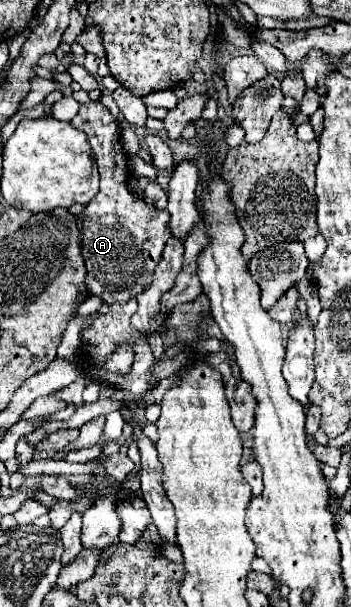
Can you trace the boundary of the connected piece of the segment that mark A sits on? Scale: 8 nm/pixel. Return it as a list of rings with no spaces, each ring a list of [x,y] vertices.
[[[100,99],[80,105],[80,111],[70,123],[88,135],[100,171],[100,191],[78,217],[78,227],[82,231],[82,257],[86,265],[84,283],[88,295],[100,297],[104,303],[126,303],[150,287],[154,269],[170,237],[166,231],[170,217],[166,211],[160,211],[130,193],[130,169],[128,157],[120,143],[120,129]]]

